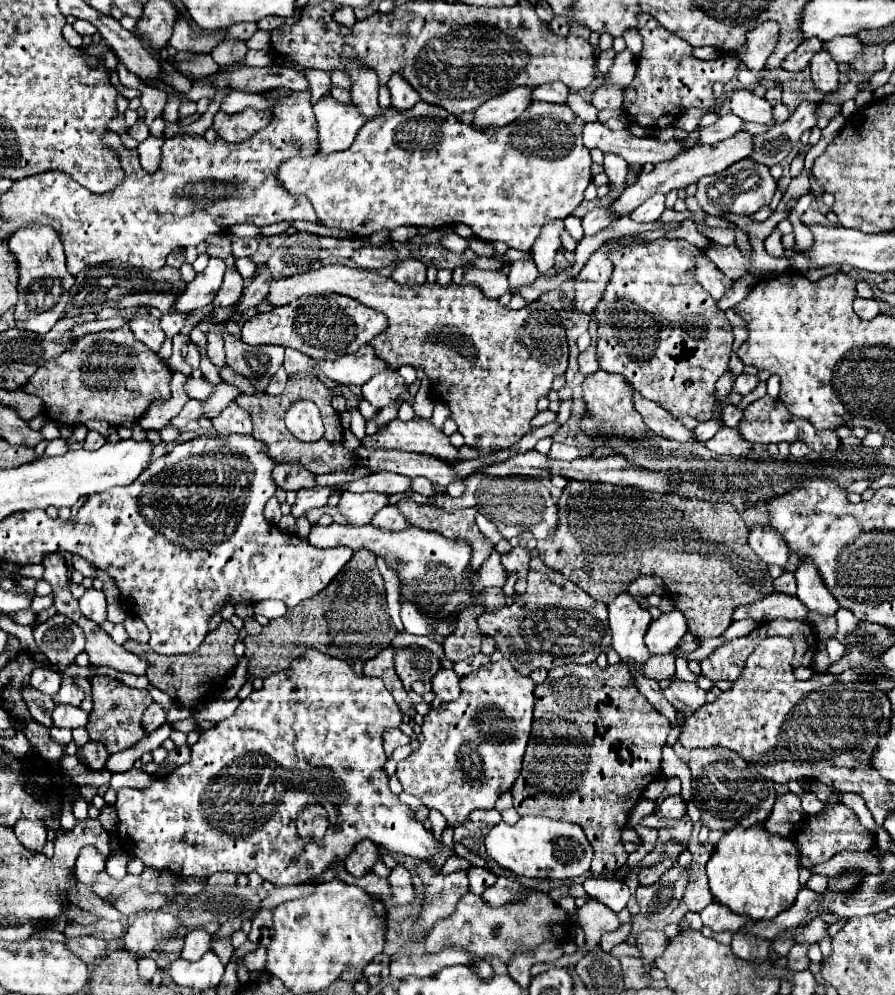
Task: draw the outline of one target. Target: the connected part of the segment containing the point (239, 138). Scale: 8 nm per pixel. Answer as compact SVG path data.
M248 107L241 112L235 114L226 114L226 112L218 112L214 116L214 124L212 128L216 130L218 138L238 144L248 140L254 132L266 128L273 116L269 109L256 110Z

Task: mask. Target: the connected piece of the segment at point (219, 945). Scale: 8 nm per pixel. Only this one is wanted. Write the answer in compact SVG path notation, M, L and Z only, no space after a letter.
M222 938L222 940L218 940L218 942L214 942L214 946L212 946L212 950L218 954L218 958L220 958L220 962L226 966L228 962L230 962L230 956L232 956L232 952L234 952L234 948L232 948L232 942L230 942L230 938Z

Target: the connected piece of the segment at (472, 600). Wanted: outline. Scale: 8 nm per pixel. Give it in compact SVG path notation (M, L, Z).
M314 524L308 542L316 548L336 548L336 546L348 546L352 550L368 548L374 554L380 554L386 558L386 564L396 570L398 578L402 580L402 594L414 598L426 614L438 614L438 618L448 618L450 614L460 614L462 610L470 606L484 606L488 612L498 610L504 606L504 592L500 588L490 588L480 594L472 594L472 590L466 590L462 586L462 574L466 574L466 566L470 560L470 546L466 542L450 542L448 538L442 538L442 534L430 534L428 530L414 530L414 526L386 534L384 530L378 530L374 526L320 526Z

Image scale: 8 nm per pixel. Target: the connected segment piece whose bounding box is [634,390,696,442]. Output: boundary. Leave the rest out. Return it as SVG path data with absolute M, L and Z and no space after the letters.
M634 390L634 408L642 416L644 424L650 430L654 430L656 434L670 438L670 440L678 440L678 442L694 442L696 440L692 430L686 430L686 426L682 426L672 414L662 410L658 404L646 400L642 394L638 394L638 390Z

